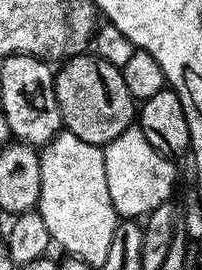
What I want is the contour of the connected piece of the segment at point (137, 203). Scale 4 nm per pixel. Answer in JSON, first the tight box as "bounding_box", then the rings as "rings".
{"bounding_box":[103,126,177,218],"rings":[[[139,126],[122,130],[114,142],[103,145],[105,154],[106,181],[109,186],[110,200],[116,215],[120,218],[140,218],[154,211],[158,206],[173,199],[172,191],[176,188],[177,161],[170,156],[158,154],[150,146],[146,134]]]}

